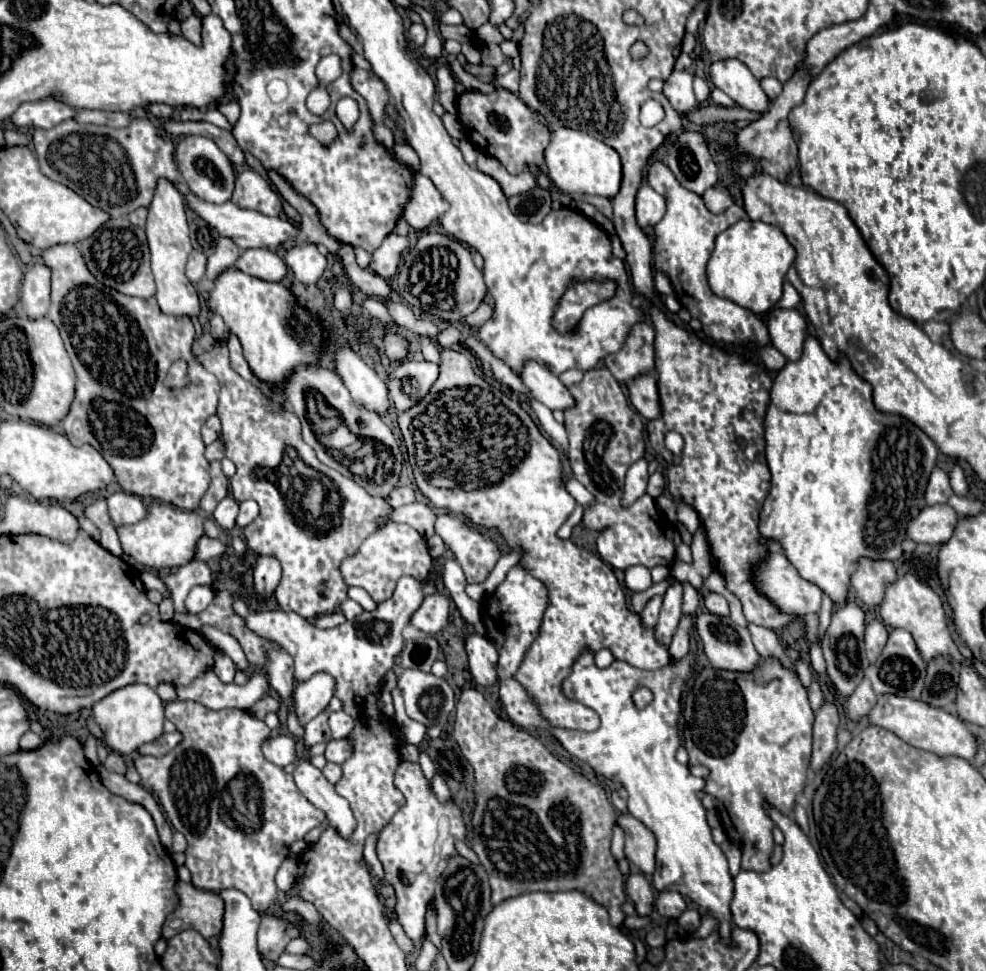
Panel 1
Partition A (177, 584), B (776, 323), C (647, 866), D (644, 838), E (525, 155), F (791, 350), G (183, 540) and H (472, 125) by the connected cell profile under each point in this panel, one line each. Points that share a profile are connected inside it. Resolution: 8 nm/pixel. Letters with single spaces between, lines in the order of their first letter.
A
B F
C D
E H
G

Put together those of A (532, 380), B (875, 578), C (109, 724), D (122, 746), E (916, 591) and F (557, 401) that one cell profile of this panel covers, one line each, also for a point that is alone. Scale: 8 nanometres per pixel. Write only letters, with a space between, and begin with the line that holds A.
A F
B
C D
E

